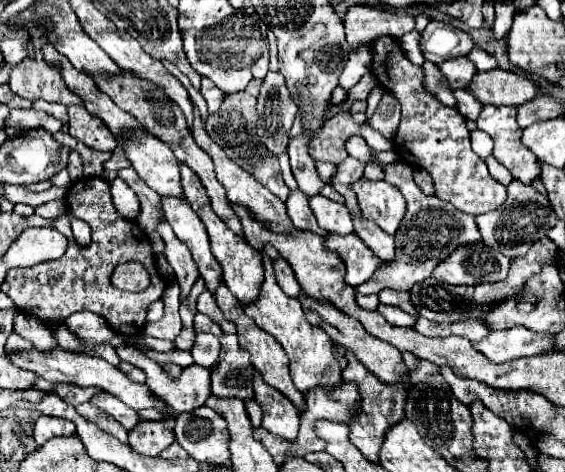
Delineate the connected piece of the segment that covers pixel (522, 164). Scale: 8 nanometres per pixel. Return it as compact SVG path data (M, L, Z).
M486 105L482 107L476 123L478 129L486 131L492 137L492 155L512 173L514 179L532 185L532 181L540 177L538 159L520 141L522 129L516 123L516 107Z

